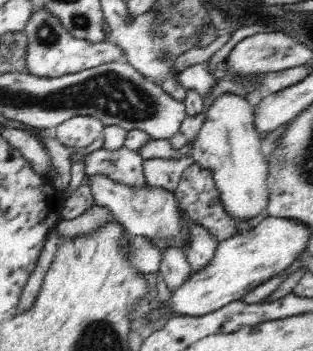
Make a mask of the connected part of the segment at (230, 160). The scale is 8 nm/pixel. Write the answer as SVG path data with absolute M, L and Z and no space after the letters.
M238 95L219 97L208 110L189 154L212 174L220 205L235 222L257 218L267 208L270 194L269 165L261 151L263 135L253 128L252 108Z

